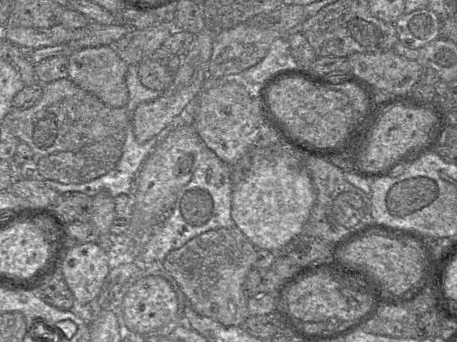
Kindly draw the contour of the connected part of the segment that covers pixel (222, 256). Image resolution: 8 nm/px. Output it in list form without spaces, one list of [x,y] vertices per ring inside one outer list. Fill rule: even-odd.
[[[236,226],[231,229],[219,228],[202,233],[172,250],[162,264],[197,314],[225,326],[242,326],[250,316],[245,280],[254,267],[257,250]]]

